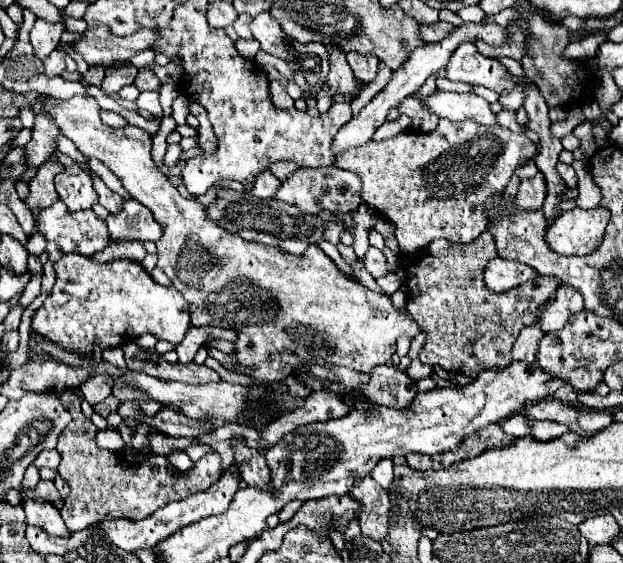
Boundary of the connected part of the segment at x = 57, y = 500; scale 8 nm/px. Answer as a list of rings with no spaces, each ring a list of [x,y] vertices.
[[[39,482],[33,490],[23,490],[23,494],[21,494],[21,498],[23,496],[33,496],[33,498],[45,498],[45,500],[49,500],[53,506],[57,506],[59,510],[63,508],[63,504],[65,504],[65,498],[59,494],[59,490],[55,488],[55,484],[53,482]]]

